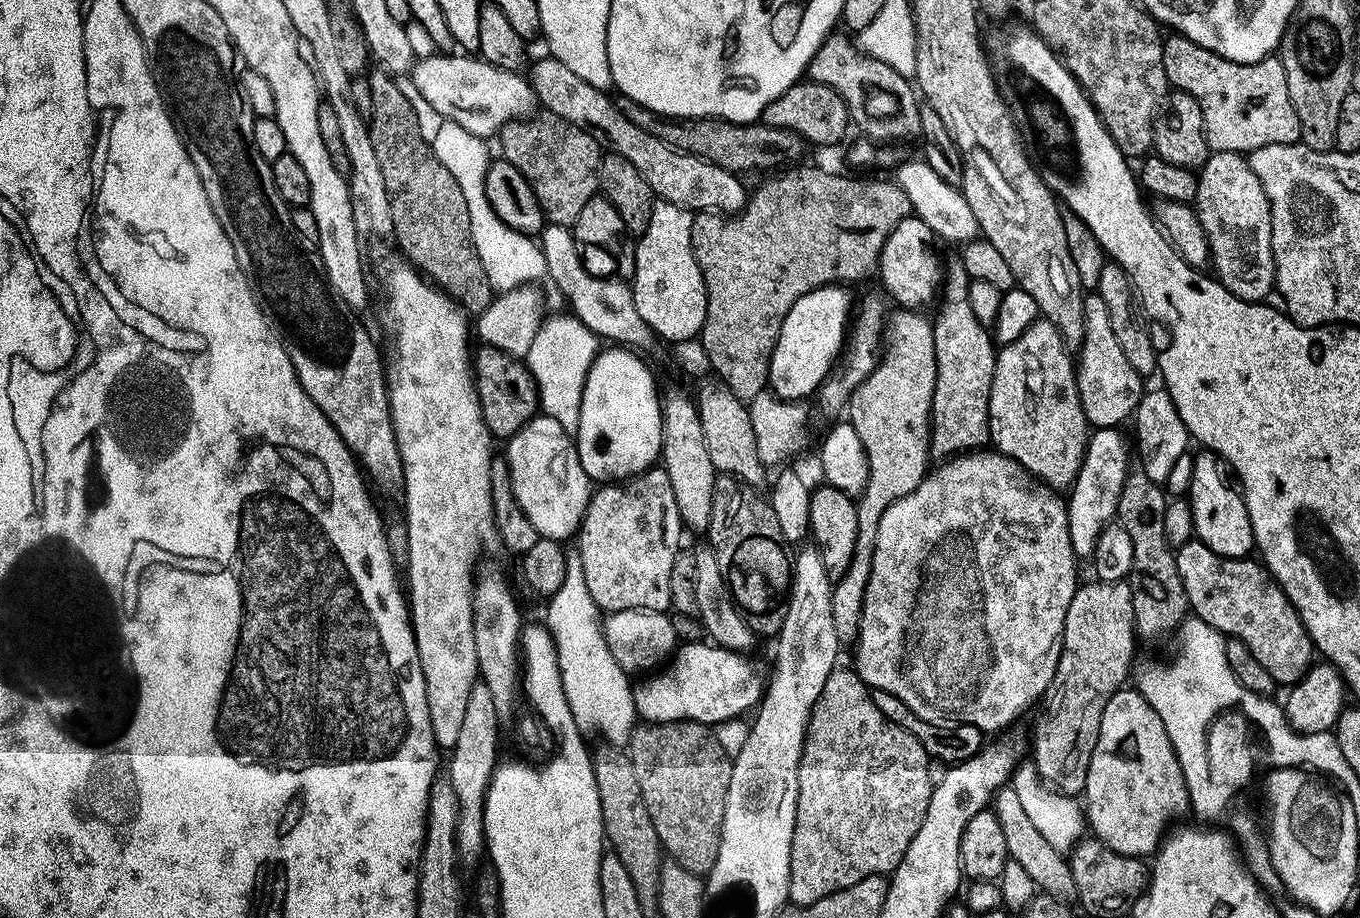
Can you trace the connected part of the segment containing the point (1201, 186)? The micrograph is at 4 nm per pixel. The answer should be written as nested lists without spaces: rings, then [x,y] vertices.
[[[1212,152],[1211,155],[1209,155],[1208,160],[1205,161],[1203,164],[1203,167],[1199,169],[1198,172],[1198,179],[1196,182],[1196,198],[1194,201],[1194,207],[1196,209],[1196,216],[1200,220],[1202,224],[1202,230],[1206,230],[1206,238],[1208,239],[1208,250],[1210,253],[1210,264],[1211,267],[1214,269],[1216,267],[1216,272],[1214,271],[1215,279],[1219,280],[1221,284],[1223,284],[1224,288],[1226,290],[1230,290],[1235,294],[1235,296],[1239,300],[1247,300],[1249,302],[1264,302],[1267,301],[1269,298],[1268,295],[1273,295],[1274,292],[1274,285],[1276,283],[1276,267],[1274,266],[1274,254],[1272,253],[1272,215],[1270,214],[1270,206],[1268,205],[1268,199],[1266,198],[1266,194],[1262,190],[1262,182],[1258,182],[1258,178],[1254,174],[1254,170],[1250,170],[1250,166],[1248,165],[1247,159],[1241,153],[1239,152]]]

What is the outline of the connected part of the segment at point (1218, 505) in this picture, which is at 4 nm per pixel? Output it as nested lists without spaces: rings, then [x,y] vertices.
[[[1200,450],[1192,460],[1192,477],[1188,480],[1188,504],[1192,507],[1192,528],[1195,539],[1201,540],[1214,554],[1234,558],[1247,557],[1255,549],[1256,539],[1250,526],[1250,514],[1239,491],[1228,485],[1225,469],[1215,452]]]

